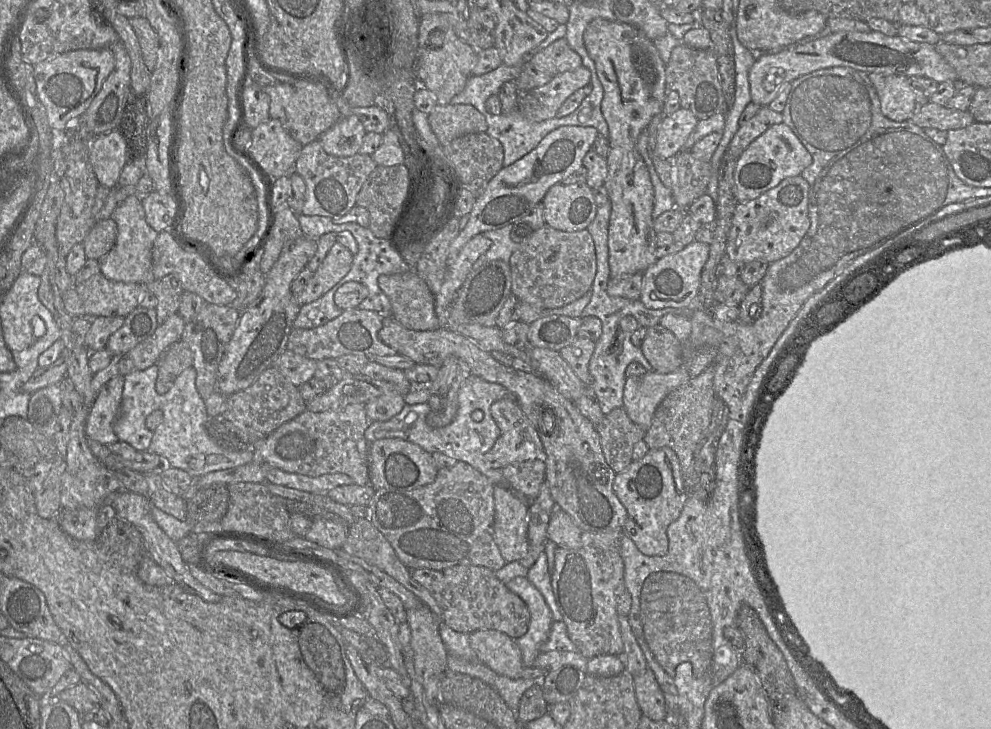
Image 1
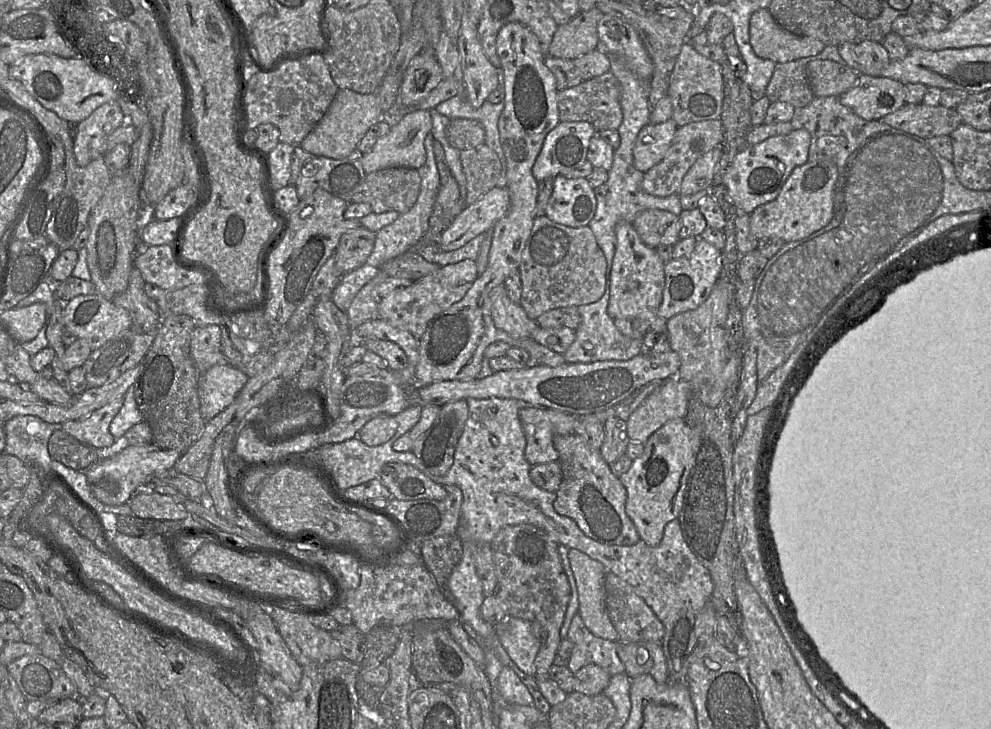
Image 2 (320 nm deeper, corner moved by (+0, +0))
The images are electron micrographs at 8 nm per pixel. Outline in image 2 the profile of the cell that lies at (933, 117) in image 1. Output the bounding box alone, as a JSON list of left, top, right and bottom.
[880,103,962,139]

